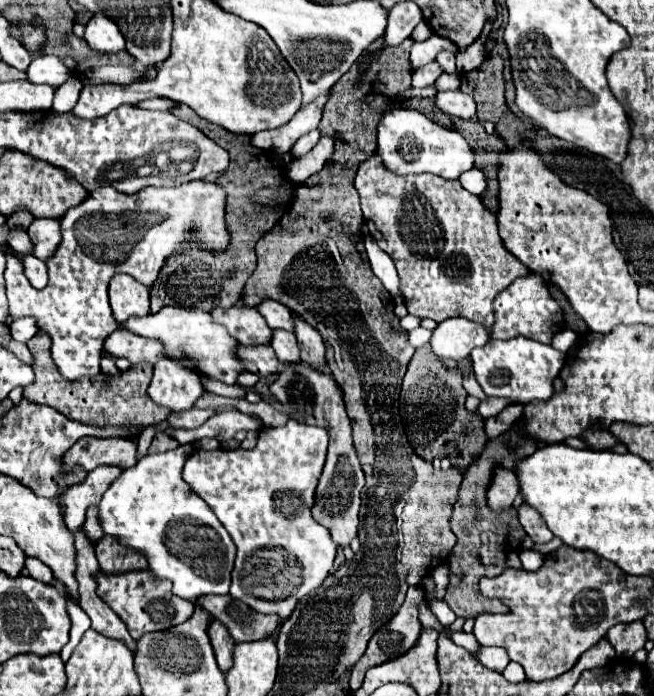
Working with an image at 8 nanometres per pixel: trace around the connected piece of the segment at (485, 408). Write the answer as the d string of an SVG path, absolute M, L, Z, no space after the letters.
M487 397L481 405L479 405L479 415L484 419L491 417L491 415L497 415L501 409L505 409L507 405L514 404L513 401L505 401L505 399L493 399L493 397Z

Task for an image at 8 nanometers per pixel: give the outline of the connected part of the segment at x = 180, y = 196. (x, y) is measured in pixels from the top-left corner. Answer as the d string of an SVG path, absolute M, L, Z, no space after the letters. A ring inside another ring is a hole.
M191 181L179 187L145 187L133 195L119 193L113 187L99 187L87 195L83 203L71 207L65 215L61 215L61 247L57 247L55 255L47 259L49 277L53 281L47 283L45 289L35 289L23 273L21 261L7 253L7 299L9 299L9 315L11 319L19 317L35 317L37 329L45 331L51 337L51 359L57 365L57 371L67 379L75 381L81 377L97 377L101 373L101 347L103 339L117 329L117 321L111 315L107 285L115 273L127 273L135 277L139 283L151 287L163 267L165 259L177 249L181 243L193 243L207 251L221 251L229 243L229 235L225 231L225 199L227 193L207 181Z

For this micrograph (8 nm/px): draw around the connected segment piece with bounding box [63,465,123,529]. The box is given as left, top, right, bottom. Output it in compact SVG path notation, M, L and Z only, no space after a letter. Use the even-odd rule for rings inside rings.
M99 465L97 469L89 471L85 477L85 483L73 485L67 489L63 501L65 501L65 525L69 529L79 529L85 523L85 509L91 505L97 505L103 497L103 493L109 489L113 479L123 471L119 465Z

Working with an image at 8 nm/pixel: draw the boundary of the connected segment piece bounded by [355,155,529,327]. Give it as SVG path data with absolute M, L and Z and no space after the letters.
M373 155L359 165L355 189L361 197L361 209L371 237L395 261L409 315L419 319L429 317L437 323L449 317L465 317L481 323L483 327L491 327L495 321L491 305L495 295L515 277L527 275L529 269L505 249L497 233L497 219L483 207L481 199L463 189L457 179L441 179L431 173L397 177L385 169L379 155Z

